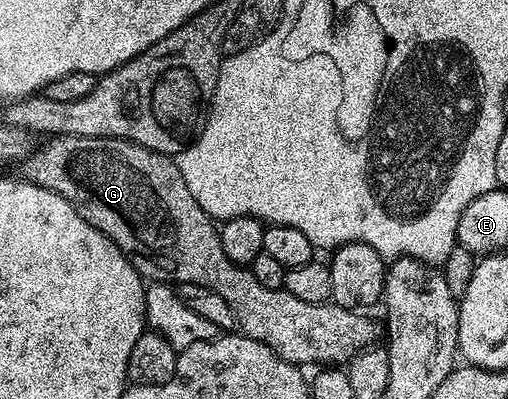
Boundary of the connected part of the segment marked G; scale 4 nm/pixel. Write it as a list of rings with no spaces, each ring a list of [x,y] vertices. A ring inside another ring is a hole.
[[[54,136],[37,147],[31,153],[30,157],[21,163],[21,177],[27,182],[33,182],[35,186],[56,192],[60,196],[64,196],[64,200],[68,200],[68,204],[72,204],[72,208],[76,208],[76,212],[84,220],[88,220],[88,224],[92,224],[92,228],[99,230],[102,235],[112,244],[116,244],[116,248],[120,248],[122,253],[131,259],[139,260],[143,258],[146,266],[150,270],[158,273],[157,281],[162,284],[200,284],[204,288],[208,288],[212,292],[216,292],[228,304],[228,308],[232,308],[234,320],[237,329],[245,334],[247,338],[256,340],[260,344],[264,344],[268,348],[272,348],[272,352],[276,352],[276,356],[280,356],[286,362],[293,362],[299,367],[306,368],[309,362],[322,362],[318,364],[346,364],[354,355],[362,350],[371,349],[375,345],[374,342],[378,338],[378,330],[380,334],[380,326],[373,322],[370,318],[365,318],[365,313],[355,312],[353,310],[345,310],[342,306],[333,304],[308,304],[304,300],[296,300],[296,296],[289,294],[286,289],[273,290],[272,288],[264,288],[264,284],[256,284],[256,276],[252,276],[252,272],[244,266],[238,266],[232,260],[228,260],[228,256],[224,256],[224,244],[222,243],[222,235],[219,227],[212,221],[210,215],[204,212],[204,208],[200,208],[200,204],[196,204],[196,200],[192,196],[192,192],[188,192],[188,184],[184,184],[184,178],[180,176],[178,171],[178,163],[173,157],[165,154],[157,154],[148,148],[138,146],[135,142],[125,142],[117,136],[107,136],[104,138],[81,138],[80,136]]]

